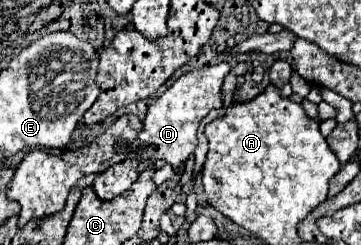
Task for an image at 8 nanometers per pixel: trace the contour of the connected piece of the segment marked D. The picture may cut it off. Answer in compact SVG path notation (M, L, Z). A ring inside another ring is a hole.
M228 62L206 64L174 80L174 84L166 92L162 92L162 96L158 96L154 104L148 108L148 114L144 118L144 130L134 150L136 158L140 162L166 160L174 170L178 170L196 148L196 130L200 126L200 120L212 108L222 106L222 84L228 72L230 72ZM140 146L150 146L150 148L140 148Z

